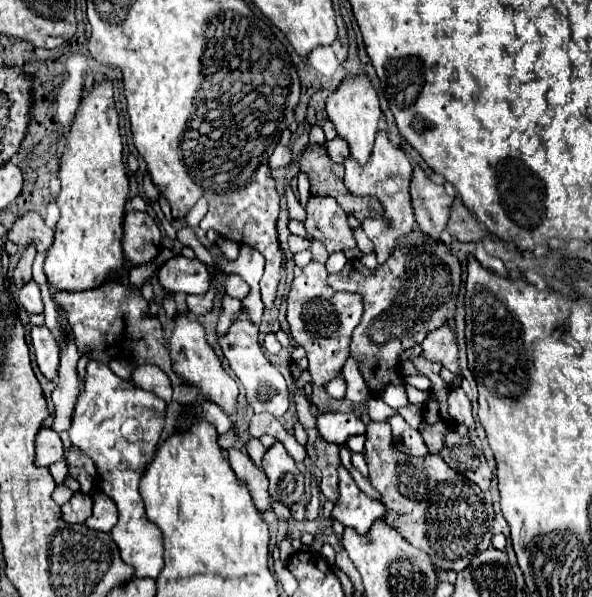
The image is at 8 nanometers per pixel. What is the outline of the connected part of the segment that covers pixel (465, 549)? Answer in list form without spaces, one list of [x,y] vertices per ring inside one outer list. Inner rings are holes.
[[[370,422],[366,428],[366,464],[370,468],[370,484],[382,494],[384,506],[390,508],[388,524],[394,526],[412,546],[428,552],[432,562],[440,570],[462,572],[476,554],[486,550],[492,542],[492,522],[494,506],[486,500],[486,494],[468,478],[452,470],[438,454],[428,454],[424,458],[412,458],[396,452],[392,448],[392,432],[388,422]]]

